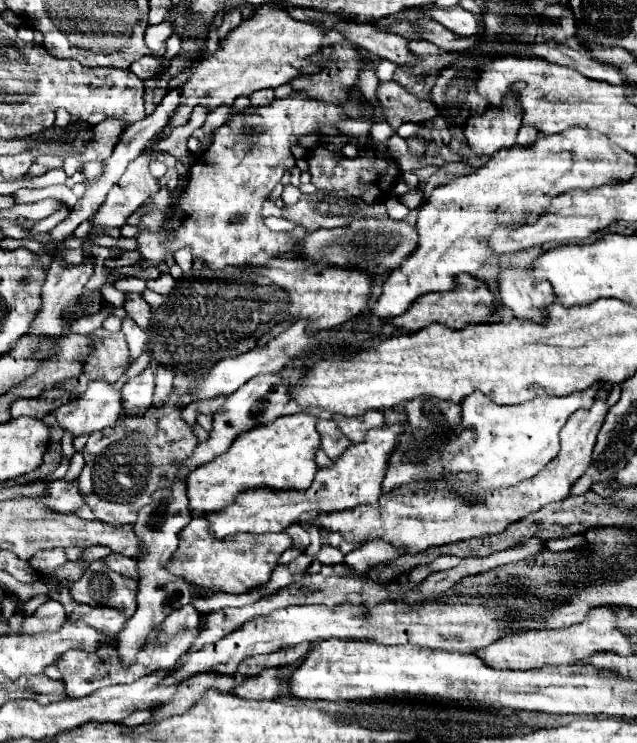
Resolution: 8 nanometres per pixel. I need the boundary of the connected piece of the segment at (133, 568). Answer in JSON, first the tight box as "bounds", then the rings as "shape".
{"bounds":[104,554,138,580],"shape":[[[110,554],[104,558],[106,566],[126,578],[132,578],[132,580],[138,580],[138,566],[136,566],[136,560],[132,558],[124,558],[120,554]]]}

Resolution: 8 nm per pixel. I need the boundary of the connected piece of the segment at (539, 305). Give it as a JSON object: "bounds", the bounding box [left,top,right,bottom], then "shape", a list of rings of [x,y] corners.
{"bounds":[498,268,556,322],"shape":[[[500,268],[498,292],[516,318],[532,322],[540,322],[544,308],[556,300],[550,282],[532,282],[530,268]]]}

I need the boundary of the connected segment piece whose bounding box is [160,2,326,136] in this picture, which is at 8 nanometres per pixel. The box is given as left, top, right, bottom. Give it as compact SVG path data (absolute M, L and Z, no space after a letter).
M266 2L262 4L248 20L244 20L238 28L234 28L222 46L200 60L196 70L182 86L182 94L186 98L180 100L180 106L162 134L168 134L172 128L188 122L190 112L196 104L214 110L222 104L232 104L238 96L250 96L262 88L278 88L286 82L292 82L298 76L318 72L320 66L312 62L312 56L322 50L326 28L318 22L300 22L294 20L282 4Z

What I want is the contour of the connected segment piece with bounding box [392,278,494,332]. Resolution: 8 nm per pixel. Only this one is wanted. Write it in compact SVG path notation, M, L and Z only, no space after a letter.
M470 278L470 286L466 290L450 290L450 292L436 292L436 294L424 294L420 296L402 316L394 318L392 324L406 332L416 332L428 324L444 324L450 328L464 328L470 322L488 322L494 314L494 292L476 278Z

